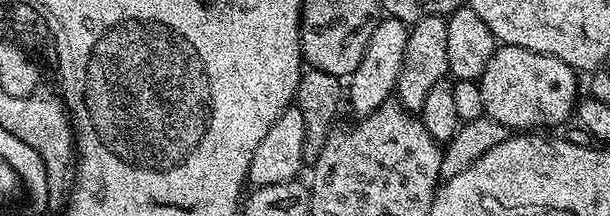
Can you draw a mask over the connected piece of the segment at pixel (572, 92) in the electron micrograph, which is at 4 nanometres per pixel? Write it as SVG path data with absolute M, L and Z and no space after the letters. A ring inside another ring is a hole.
M499 46L480 80L486 115L518 133L546 129L542 127L561 128L567 122L565 119L575 114L580 99L577 77L575 68L551 55L532 53L519 47Z

